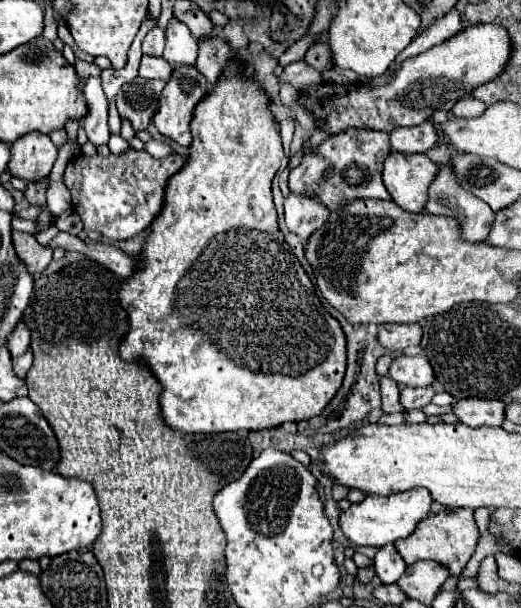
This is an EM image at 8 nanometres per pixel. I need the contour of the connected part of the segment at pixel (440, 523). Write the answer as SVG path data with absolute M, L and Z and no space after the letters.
M459 509L457 513L443 513L443 515L431 515L427 521L421 521L411 533L411 537L395 541L397 551L401 553L403 561L409 566L419 561L419 559L431 559L441 563L443 567L449 569L449 577L461 577L465 565L475 553L479 541L479 529L473 519L471 509Z

